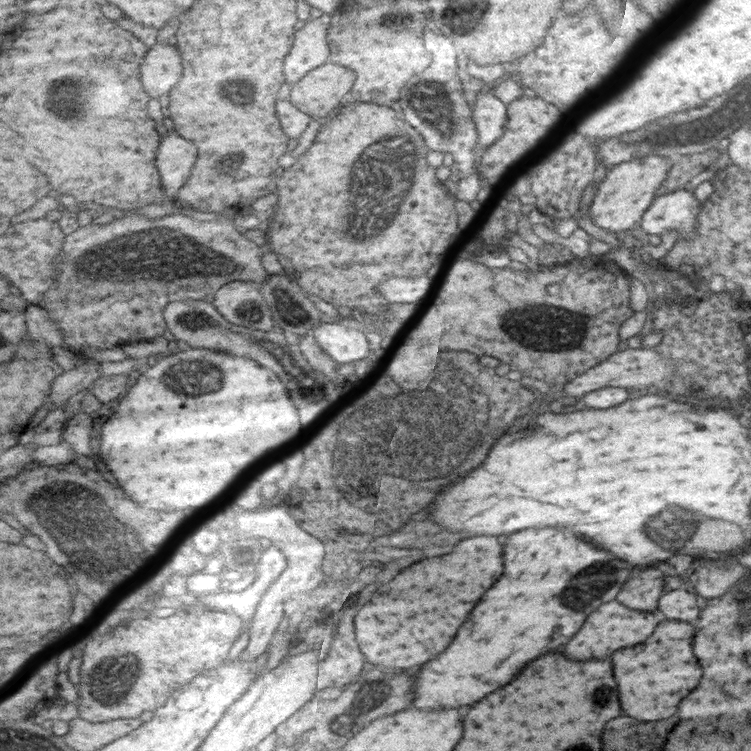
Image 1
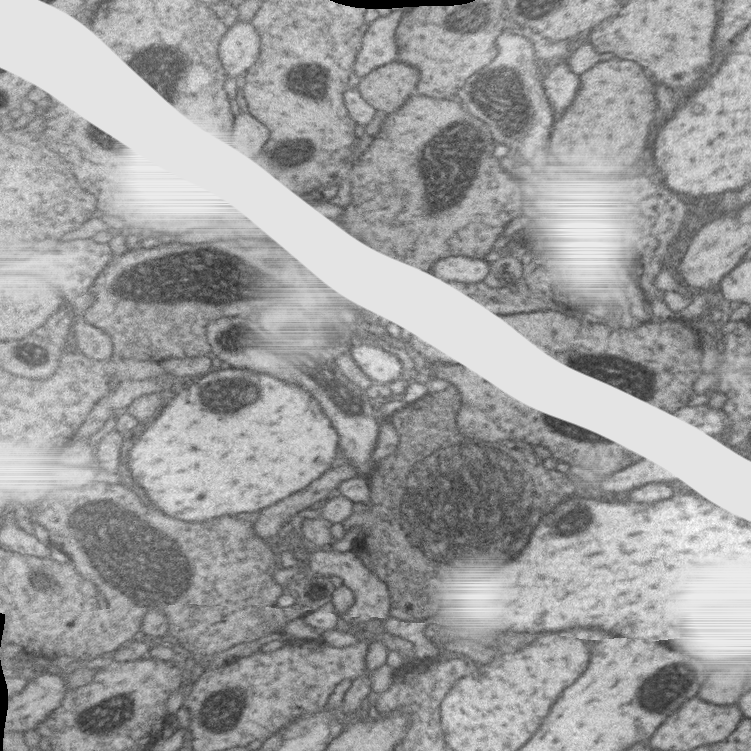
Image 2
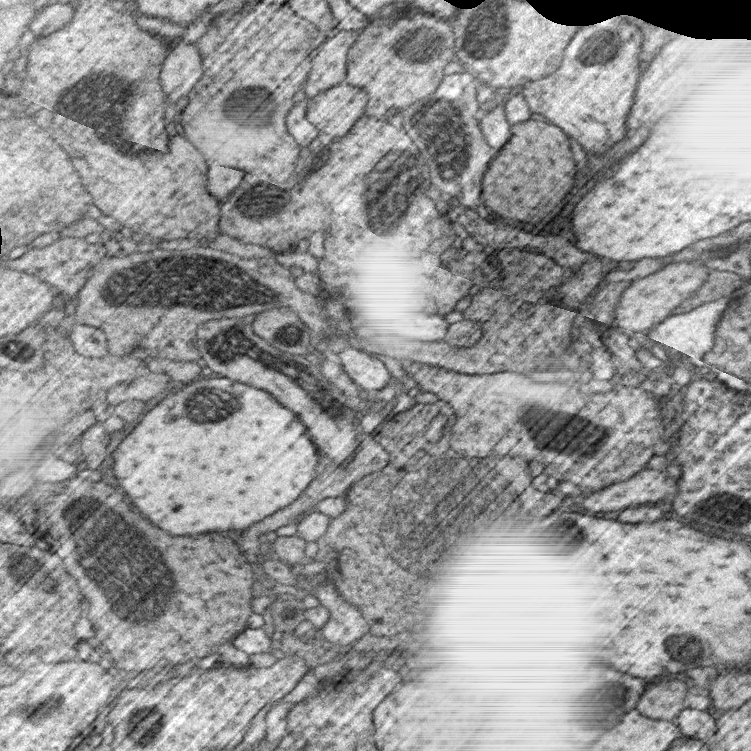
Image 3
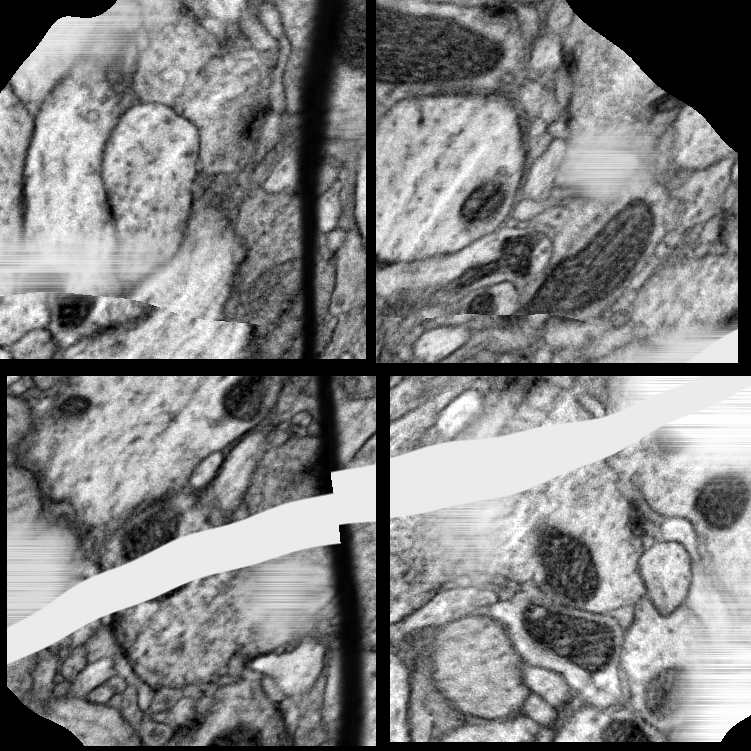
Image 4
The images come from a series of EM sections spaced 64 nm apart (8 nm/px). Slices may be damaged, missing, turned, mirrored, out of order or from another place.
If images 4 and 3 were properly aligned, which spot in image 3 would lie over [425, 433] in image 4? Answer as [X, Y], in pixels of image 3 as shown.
[448, 337]

